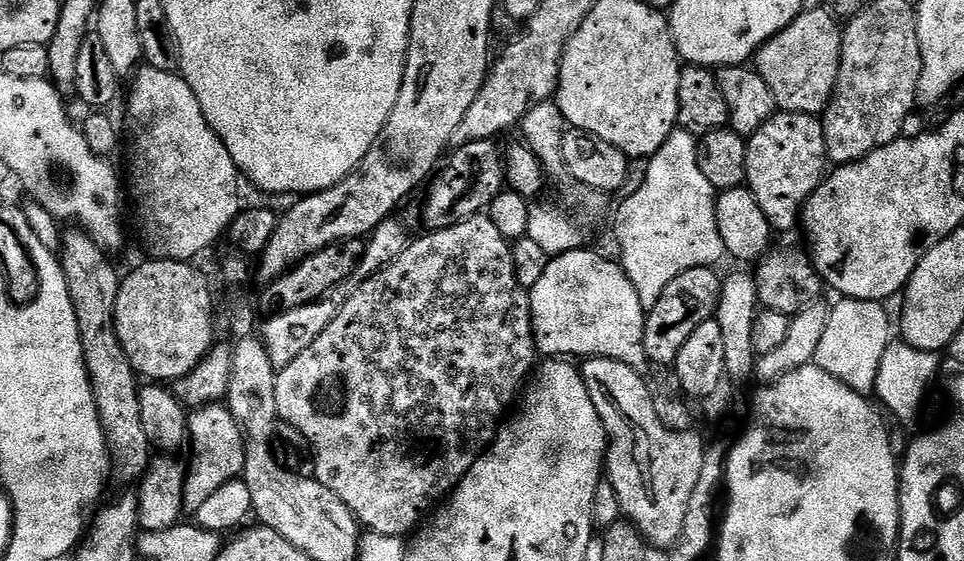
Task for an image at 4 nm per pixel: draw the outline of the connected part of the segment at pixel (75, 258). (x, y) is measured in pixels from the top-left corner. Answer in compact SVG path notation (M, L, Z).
M68 231L62 236L62 255L58 263L66 274L70 298L74 302L74 314L78 318L82 354L92 383L92 393L104 437L108 443L108 456L112 460L111 475L115 483L117 480L120 484L135 485L143 478L154 455L154 449L146 438L146 429L142 426L142 384L132 368L130 358L126 358L126 350L122 350L122 342L116 329L116 303L122 276L121 273L116 273L115 266L108 261L111 259L104 250L97 248L95 242L88 239L87 232Z

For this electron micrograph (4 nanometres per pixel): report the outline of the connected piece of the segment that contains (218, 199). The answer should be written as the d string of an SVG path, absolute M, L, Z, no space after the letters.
M147 66L141 67L135 73L136 81L132 84L132 93L128 96L128 128L132 131L132 196L136 199L136 216L140 219L140 236L148 247L147 255L158 260L182 260L185 262L195 261L195 256L200 256L220 235L227 233L236 220L236 216L242 210L240 204L240 180L242 184L242 173L236 167L234 158L230 158L230 150L214 134L210 122L206 122L206 114L202 114L202 106L198 106L198 98L194 98L194 90L186 83L183 76L159 72L157 68Z

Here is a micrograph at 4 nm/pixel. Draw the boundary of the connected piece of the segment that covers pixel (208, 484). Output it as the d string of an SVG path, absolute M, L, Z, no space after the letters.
M208 405L204 409L193 411L188 417L188 434L190 437L190 452L192 461L186 464L186 486L184 487L184 511L188 514L198 512L205 501L208 501L228 480L238 480L243 477L246 450L244 449L244 433L240 431L240 423L232 417L232 411L223 405Z

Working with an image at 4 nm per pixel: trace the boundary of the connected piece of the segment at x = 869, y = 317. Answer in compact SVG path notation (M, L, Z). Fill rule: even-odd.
M878 300L839 301L841 304L828 313L826 334L822 334L822 343L818 345L816 367L826 370L838 382L850 386L850 390L861 394L875 393L878 382L879 366L888 344L894 340L894 324L888 321L888 312L883 303Z

